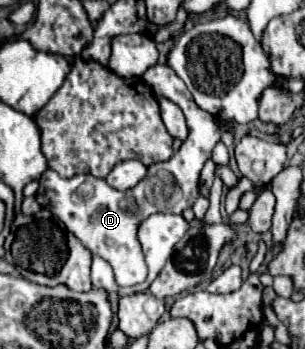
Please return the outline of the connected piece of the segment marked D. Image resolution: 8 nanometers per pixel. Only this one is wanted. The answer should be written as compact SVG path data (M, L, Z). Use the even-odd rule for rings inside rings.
M154 65L142 79L162 97L174 101L186 115L188 121L188 139L176 151L176 155L166 163L152 163L148 167L148 175L130 191L126 197L110 187L104 179L90 177L90 175L74 175L70 179L60 177L56 171L46 169L40 177L40 189L36 199L42 207L50 209L70 233L74 233L92 255L104 257L116 275L116 283L120 287L132 287L146 279L146 263L136 241L136 229L142 219L154 213L182 213L184 209L192 207L198 197L198 177L204 161L212 155L214 145L220 141L220 127L216 119L202 111L190 91L186 89L184 81L170 69L168 65Z

